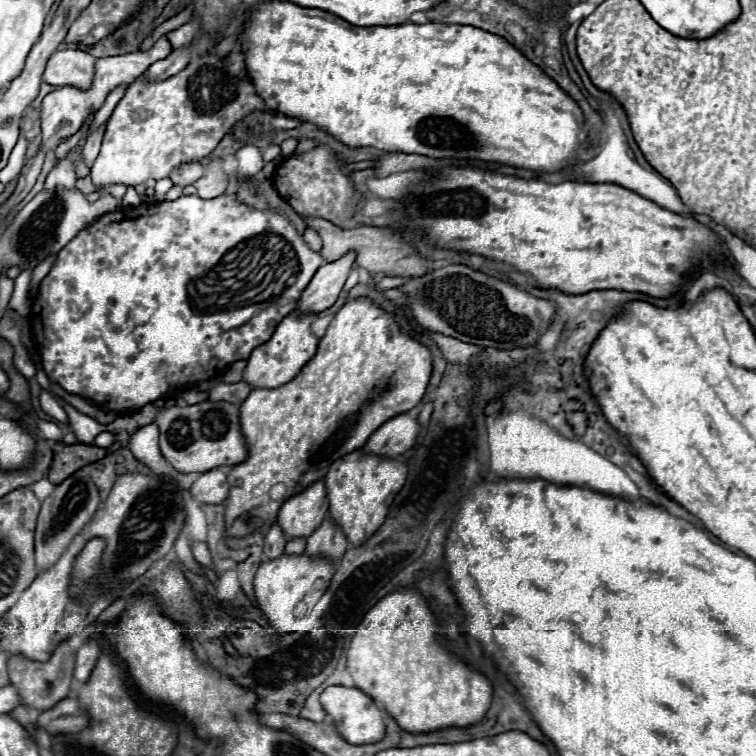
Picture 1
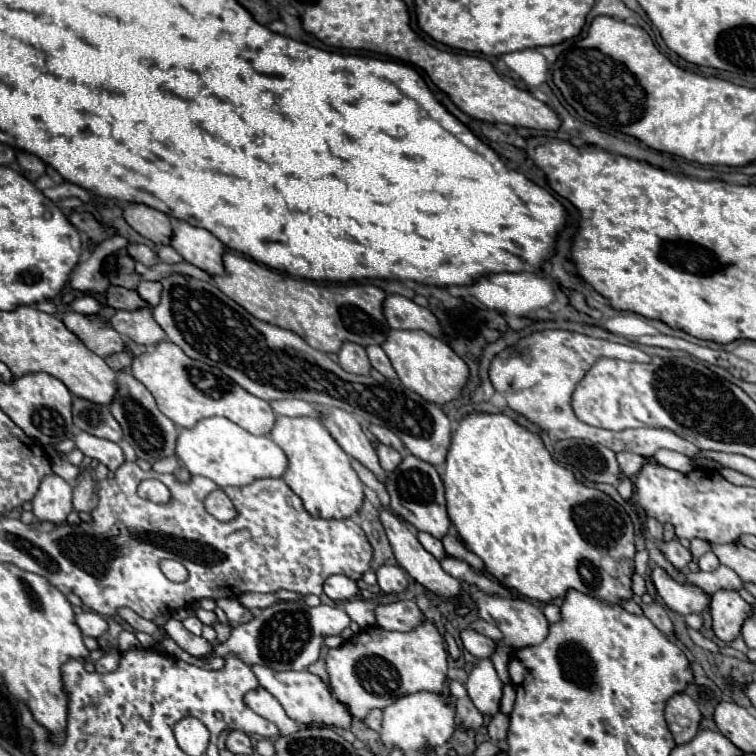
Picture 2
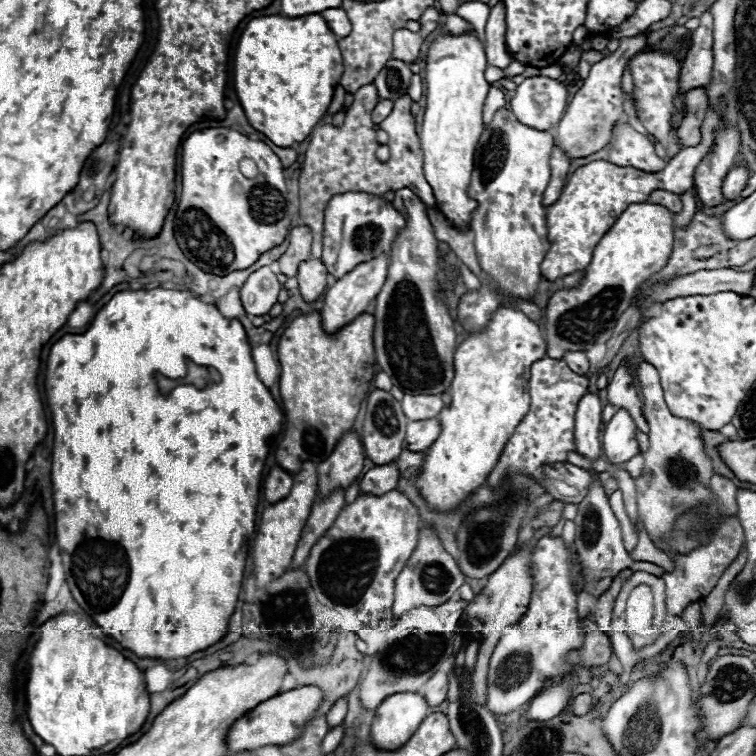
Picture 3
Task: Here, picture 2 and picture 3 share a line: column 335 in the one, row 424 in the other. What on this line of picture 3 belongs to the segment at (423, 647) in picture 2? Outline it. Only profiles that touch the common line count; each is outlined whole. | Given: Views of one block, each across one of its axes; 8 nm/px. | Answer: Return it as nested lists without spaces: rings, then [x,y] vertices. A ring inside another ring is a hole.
[[[642,362],[636,370],[636,376],[644,396],[644,418],[650,426],[648,432],[650,448],[644,454],[646,460],[644,472],[636,480],[636,500],[638,500],[638,514],[644,520],[650,538],[658,540],[660,536],[670,534],[672,524],[682,510],[710,500],[710,490],[702,480],[710,480],[714,472],[712,472],[712,460],[704,454],[698,426],[690,420],[682,420],[670,414],[664,402],[664,392],[656,368],[648,362]]]

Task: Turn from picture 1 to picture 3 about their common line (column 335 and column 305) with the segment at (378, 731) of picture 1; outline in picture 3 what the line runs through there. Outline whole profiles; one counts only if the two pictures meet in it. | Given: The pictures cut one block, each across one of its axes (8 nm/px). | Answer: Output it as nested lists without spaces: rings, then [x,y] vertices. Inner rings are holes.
[[[300,686],[282,694],[276,694],[260,702],[256,708],[240,716],[230,726],[226,734],[226,746],[230,752],[242,752],[242,750],[256,750],[270,744],[290,744],[302,734],[304,726],[314,718],[320,702],[322,702],[322,692],[316,686]]]

